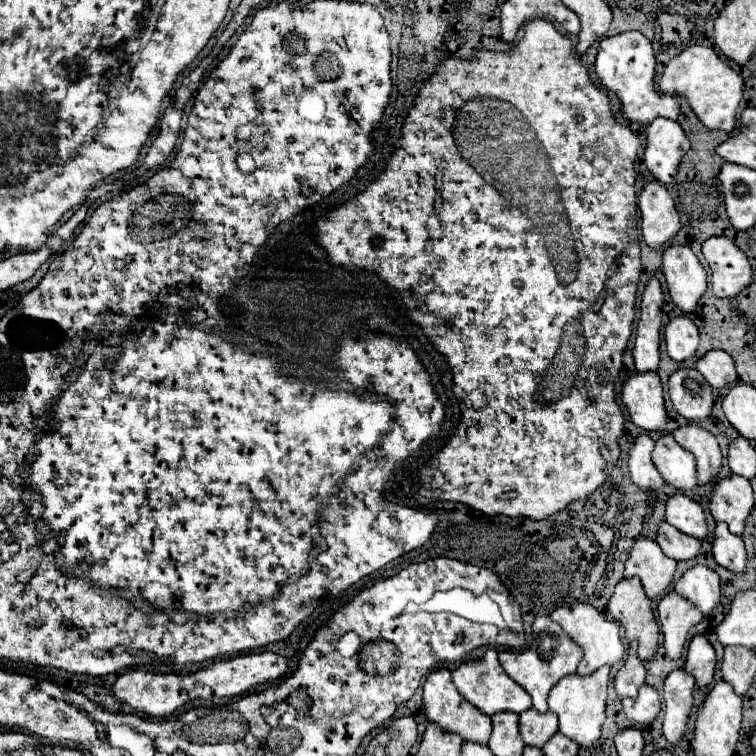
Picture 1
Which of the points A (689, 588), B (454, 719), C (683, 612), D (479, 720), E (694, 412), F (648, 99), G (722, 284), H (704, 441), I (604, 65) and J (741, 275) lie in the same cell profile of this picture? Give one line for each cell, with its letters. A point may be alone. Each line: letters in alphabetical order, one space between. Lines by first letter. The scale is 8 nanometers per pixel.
A
B D
C
E
F I
G J
H

